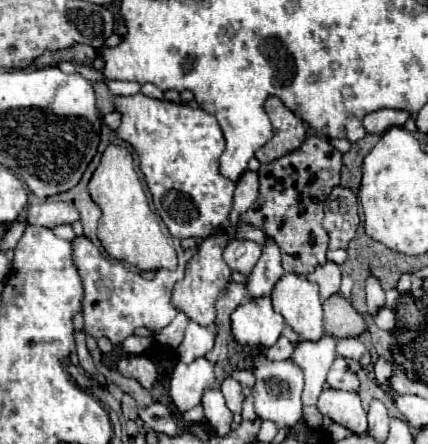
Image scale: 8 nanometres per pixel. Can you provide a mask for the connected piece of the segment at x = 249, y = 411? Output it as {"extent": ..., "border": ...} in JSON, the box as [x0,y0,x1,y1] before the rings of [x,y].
{"extent":[243,388,257,420],"border":[[[243,388],[243,394],[245,394],[245,402],[243,402],[243,420],[257,420],[257,414],[253,410],[253,400],[251,400],[251,390],[249,388]]]}

